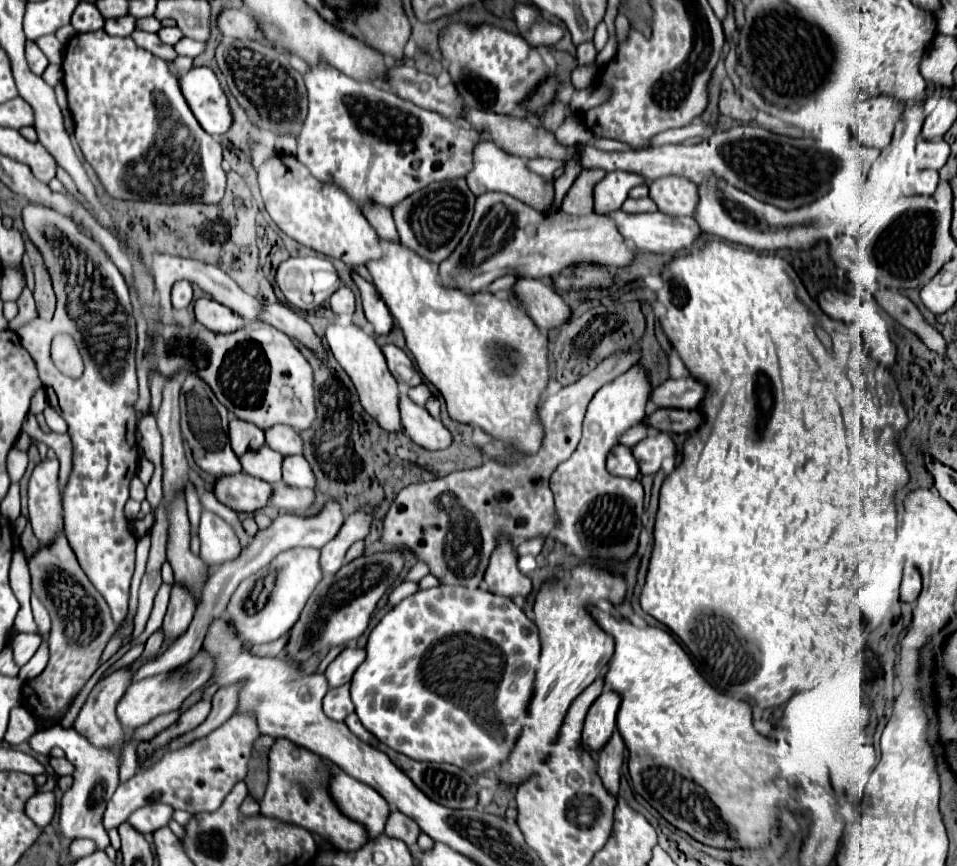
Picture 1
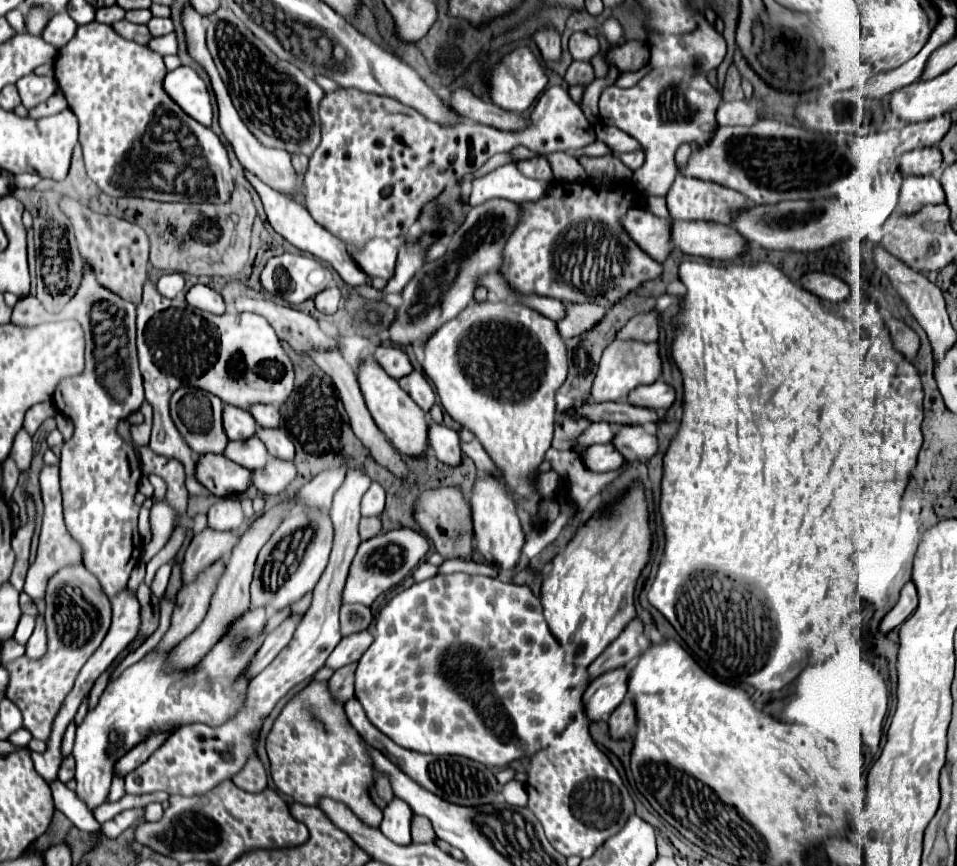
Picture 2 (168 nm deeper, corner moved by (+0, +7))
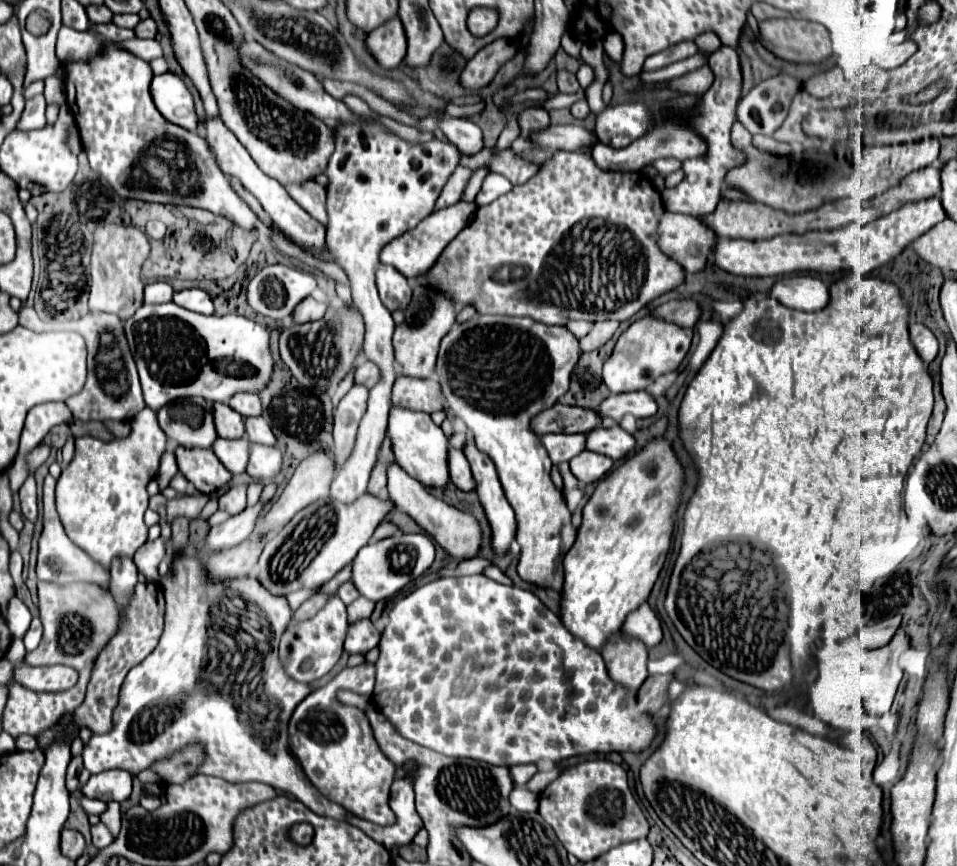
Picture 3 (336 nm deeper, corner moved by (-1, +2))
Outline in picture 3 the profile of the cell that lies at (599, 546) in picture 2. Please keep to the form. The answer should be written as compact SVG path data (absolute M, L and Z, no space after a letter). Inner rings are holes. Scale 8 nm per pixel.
M662 436L650 440L640 452L622 462L594 490L584 506L584 518L578 528L574 546L564 556L564 590L562 590L562 622L580 636L590 648L600 650L602 644L622 628L626 614L638 608L652 592L664 566L674 532L674 514L684 492L684 468L678 462L670 442Z

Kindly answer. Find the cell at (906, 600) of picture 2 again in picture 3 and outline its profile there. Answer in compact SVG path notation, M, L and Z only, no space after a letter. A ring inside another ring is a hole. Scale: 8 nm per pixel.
M900 616L882 620L874 626L868 626L860 632L860 648L870 650L870 648L880 648L886 646L890 642L890 638L896 634L896 630L900 628Z

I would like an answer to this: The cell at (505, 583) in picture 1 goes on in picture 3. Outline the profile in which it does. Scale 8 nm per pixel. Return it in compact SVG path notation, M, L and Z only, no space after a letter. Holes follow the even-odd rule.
M472 436L468 438L462 452L466 454L472 474L478 482L476 492L492 526L492 546L498 554L504 554L510 548L510 542L516 534L516 518L514 510L508 506L508 500L504 496L496 466L488 454L476 448Z

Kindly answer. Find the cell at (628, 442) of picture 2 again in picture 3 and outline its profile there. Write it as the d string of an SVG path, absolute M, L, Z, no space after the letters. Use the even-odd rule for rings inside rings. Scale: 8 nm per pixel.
M620 426L594 428L586 432L586 450L610 456L612 460L622 460L634 450L634 438Z

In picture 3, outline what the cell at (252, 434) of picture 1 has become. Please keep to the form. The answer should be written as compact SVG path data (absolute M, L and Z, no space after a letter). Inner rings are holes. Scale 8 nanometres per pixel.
M214 404L214 426L220 438L242 438L244 436L244 418L234 412L228 404Z

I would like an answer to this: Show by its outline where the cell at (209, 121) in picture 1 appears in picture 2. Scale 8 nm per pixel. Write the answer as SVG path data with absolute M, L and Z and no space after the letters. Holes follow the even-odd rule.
M177 67L175 71L169 71L165 77L165 91L195 121L199 121L205 127L211 127L213 105L209 87L193 67Z

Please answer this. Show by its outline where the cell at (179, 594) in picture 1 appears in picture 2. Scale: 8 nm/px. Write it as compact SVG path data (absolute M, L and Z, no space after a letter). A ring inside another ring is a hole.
M205 529L199 535L195 535L181 563L183 585L193 583L209 565L213 565L225 553L229 553L235 547L235 543L235 533L211 533L211 529Z

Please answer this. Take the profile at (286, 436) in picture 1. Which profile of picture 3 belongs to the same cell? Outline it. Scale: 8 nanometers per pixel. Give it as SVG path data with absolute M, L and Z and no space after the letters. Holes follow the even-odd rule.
M250 392L234 394L228 404L242 416L260 416L262 414L262 404L260 404L258 394L250 394Z

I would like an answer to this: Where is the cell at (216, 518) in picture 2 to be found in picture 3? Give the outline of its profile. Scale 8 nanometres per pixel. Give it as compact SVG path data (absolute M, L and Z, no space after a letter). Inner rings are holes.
M238 484L224 492L220 496L220 510L226 510L228 514L242 512L242 508L246 508L246 488L246 484Z

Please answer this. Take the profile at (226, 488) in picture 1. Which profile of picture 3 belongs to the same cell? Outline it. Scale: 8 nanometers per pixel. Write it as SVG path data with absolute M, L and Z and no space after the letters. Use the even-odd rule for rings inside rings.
M178 446L174 454L176 454L178 470L186 476L188 482L196 486L196 490L204 494L222 488L232 478L232 474L220 464L220 460L214 456L212 450Z

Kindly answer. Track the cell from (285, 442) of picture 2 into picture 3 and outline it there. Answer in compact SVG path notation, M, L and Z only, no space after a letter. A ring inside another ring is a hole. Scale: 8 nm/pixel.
M248 416L248 418L244 418L244 424L246 424L246 434L248 434L250 442L268 444L268 446L276 444L276 438L274 438L272 430L262 416Z

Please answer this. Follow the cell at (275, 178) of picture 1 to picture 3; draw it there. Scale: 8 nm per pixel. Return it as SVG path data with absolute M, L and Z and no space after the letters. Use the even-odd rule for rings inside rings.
M380 264L376 270L376 286L382 298L382 304L394 312L394 310L406 310L412 298L412 286L410 282L392 266Z

